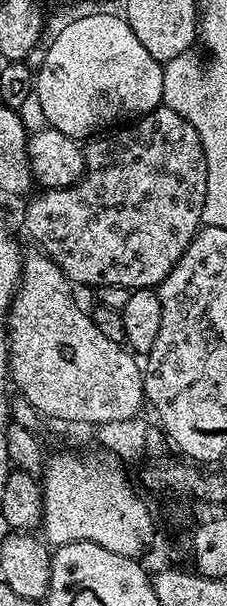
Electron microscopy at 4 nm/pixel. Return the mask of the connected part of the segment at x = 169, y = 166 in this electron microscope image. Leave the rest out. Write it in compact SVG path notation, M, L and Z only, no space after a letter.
M160 104L157 109L150 110L150 112L143 115L142 118L134 119L134 121L132 121L128 126L131 127L129 127L128 130L121 131L120 134L116 136L116 138L103 138L107 136L99 136L94 140L88 141L86 145L83 146L83 165L85 169L82 178L80 178L79 181L75 182L72 186L57 188L56 190L44 189L42 192L39 192L43 194L39 195L36 193L34 197L30 199L32 202L29 203L28 206L23 210L23 226L28 230L29 233L31 233L32 240L35 241L37 245L39 245L36 247L38 247L42 253L46 254L48 258L51 258L53 261L55 261L57 268L59 268L61 272L65 272L67 281L72 284L78 284L78 282L80 282L81 285L92 286L92 288L98 288L101 286L123 286L126 290L130 291L158 287L159 283L165 280L165 276L167 276L172 268L177 264L177 260L181 258L185 252L185 248L187 248L193 240L193 236L196 234L196 232L199 231L199 229L201 229L201 223L203 220L203 205L205 204L205 184L207 183L207 165L205 164L205 156L203 155L203 145L197 136L197 132L193 128L193 124L189 124L189 120L185 120L177 112L170 110L168 106Z

